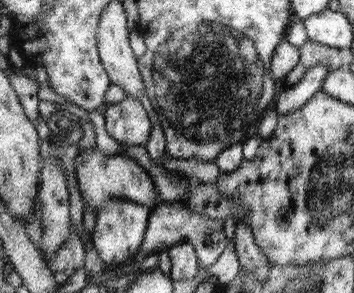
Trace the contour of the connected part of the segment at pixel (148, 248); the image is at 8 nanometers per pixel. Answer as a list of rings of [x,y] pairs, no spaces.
[[[161,202],[159,206],[155,206],[148,219],[147,233],[144,235],[144,242],[140,251],[132,256],[132,259],[122,267],[115,265],[105,265],[103,271],[109,276],[125,275],[140,268],[144,259],[157,252],[167,252],[170,247],[181,243],[191,243],[196,249],[196,257],[200,261],[200,268],[209,268],[214,265],[226,247],[226,235],[224,233],[224,223],[221,220],[210,219],[210,217],[192,213],[183,203]]]

